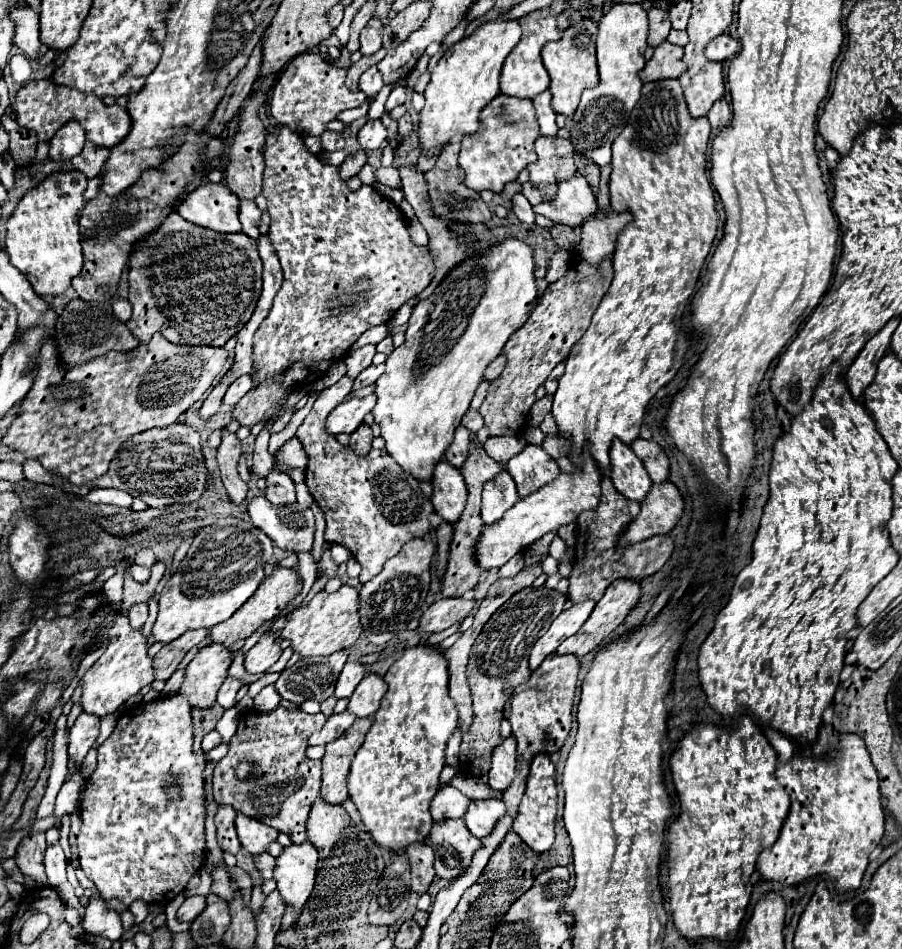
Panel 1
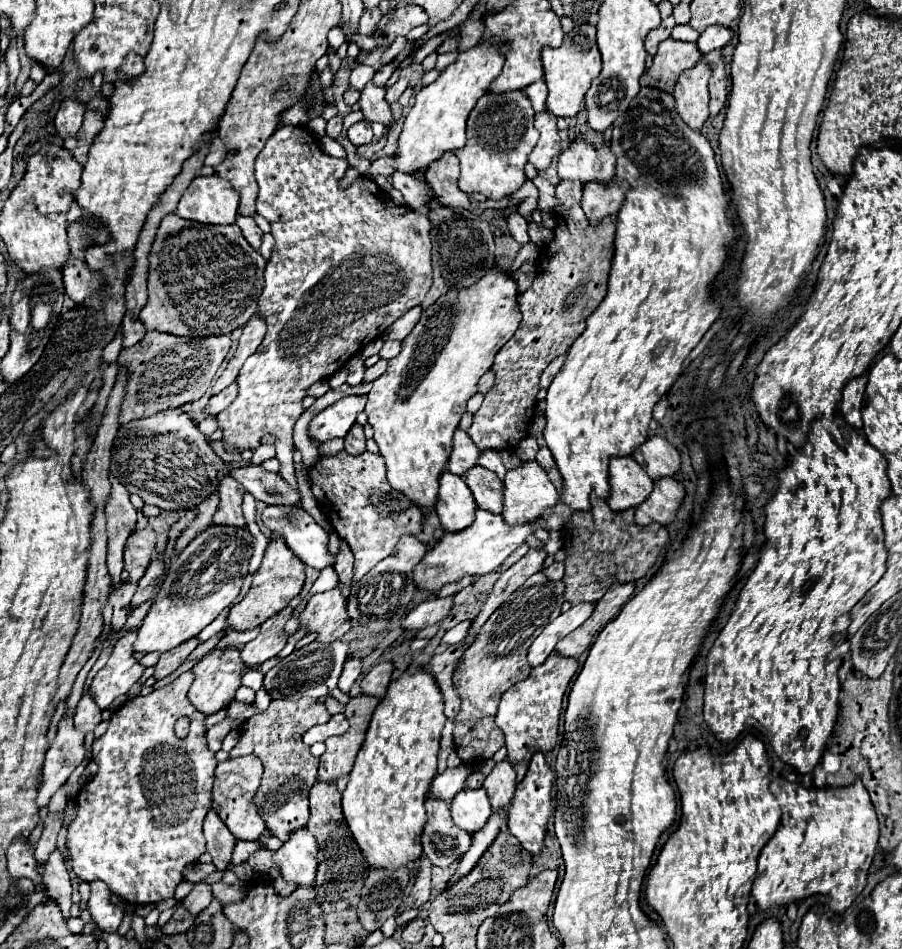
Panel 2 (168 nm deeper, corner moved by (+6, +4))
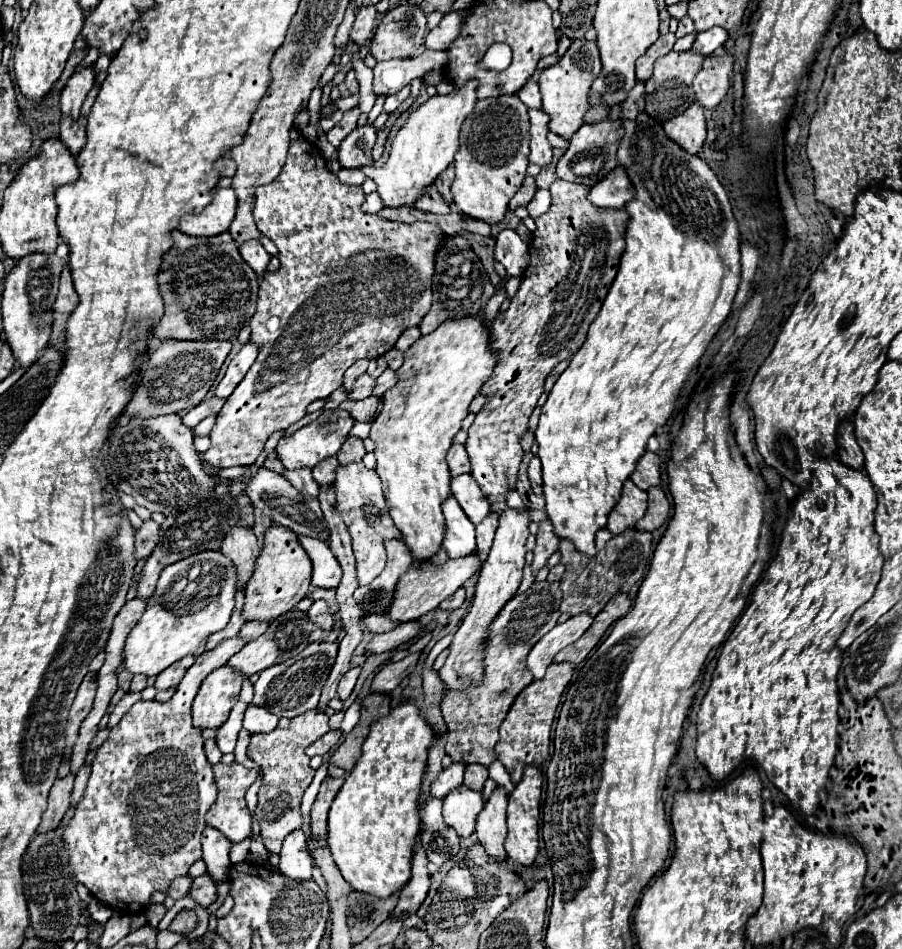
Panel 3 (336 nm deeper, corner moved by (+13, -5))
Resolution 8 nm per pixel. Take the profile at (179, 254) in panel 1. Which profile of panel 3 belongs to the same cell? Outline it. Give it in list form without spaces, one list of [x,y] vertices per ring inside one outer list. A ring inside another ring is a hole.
[[[172,231],[172,249],[164,253],[158,271],[158,285],[164,299],[164,315],[158,325],[152,327],[152,337],[158,339],[186,339],[186,341],[206,341],[206,339],[232,339],[242,327],[248,325],[256,309],[258,297],[258,275],[238,253],[238,245],[226,231],[210,239],[188,237],[186,233]]]

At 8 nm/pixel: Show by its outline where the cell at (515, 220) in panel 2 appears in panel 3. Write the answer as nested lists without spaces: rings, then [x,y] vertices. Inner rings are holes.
[[[504,229],[496,237],[496,261],[500,261],[508,277],[522,275],[528,267],[528,245],[518,237],[516,231]]]

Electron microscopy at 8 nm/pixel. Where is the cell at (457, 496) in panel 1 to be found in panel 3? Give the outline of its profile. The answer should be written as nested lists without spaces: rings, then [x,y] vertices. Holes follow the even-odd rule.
[[[450,495],[444,503],[444,517],[446,517],[446,533],[442,547],[446,549],[448,557],[464,557],[470,555],[476,549],[476,533],[474,533],[474,523],[466,517],[462,511],[460,503]]]

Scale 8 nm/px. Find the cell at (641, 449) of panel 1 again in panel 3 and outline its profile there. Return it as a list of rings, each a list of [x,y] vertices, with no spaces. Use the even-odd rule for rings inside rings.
[[[646,451],[638,463],[634,473],[630,475],[630,479],[640,487],[640,489],[648,489],[652,485],[660,485],[662,477],[660,477],[660,457],[652,451]]]

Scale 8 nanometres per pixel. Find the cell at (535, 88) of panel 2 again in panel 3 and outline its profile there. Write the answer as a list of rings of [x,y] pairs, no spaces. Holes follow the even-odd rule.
[[[534,77],[526,83],[526,87],[522,87],[518,97],[530,109],[540,109],[542,107],[542,97],[540,97],[540,89],[538,89],[538,81]]]

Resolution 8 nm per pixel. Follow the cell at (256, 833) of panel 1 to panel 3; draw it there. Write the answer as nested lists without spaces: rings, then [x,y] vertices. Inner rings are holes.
[[[236,761],[232,765],[216,763],[214,765],[214,779],[216,779],[216,785],[218,785],[218,799],[214,801],[214,805],[206,813],[206,823],[210,827],[218,829],[222,835],[226,835],[232,843],[248,839],[250,833],[252,833],[252,815],[250,815],[250,811],[246,807],[244,795],[246,795],[248,787],[254,783],[256,771],[254,769],[246,769],[240,763],[236,763]]]

